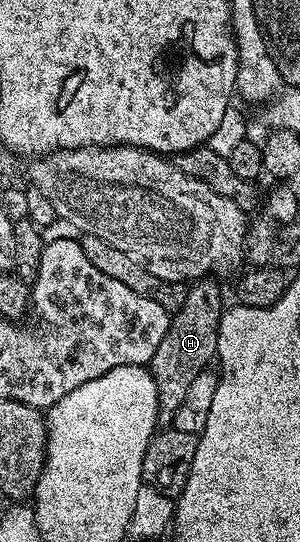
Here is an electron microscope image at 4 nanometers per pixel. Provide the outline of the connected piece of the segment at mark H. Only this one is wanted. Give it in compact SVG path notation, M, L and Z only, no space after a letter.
M206 277L196 280L186 290L183 305L172 312L167 333L163 341L159 341L159 349L155 349L155 357L151 357L147 364L159 393L161 411L157 415L158 424L172 424L175 409L179 409L188 387L194 383L195 377L199 377L201 371L216 360L219 321L223 310L221 287L216 282L220 283L216 278Z

